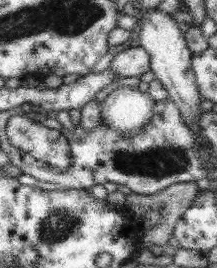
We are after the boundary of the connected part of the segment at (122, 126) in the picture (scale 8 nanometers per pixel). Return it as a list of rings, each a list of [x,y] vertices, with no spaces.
[[[120,86],[101,102],[102,124],[120,130],[125,137],[138,136],[151,122],[156,102],[148,91]]]

